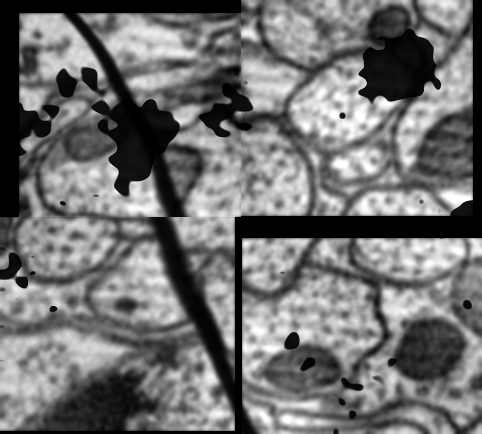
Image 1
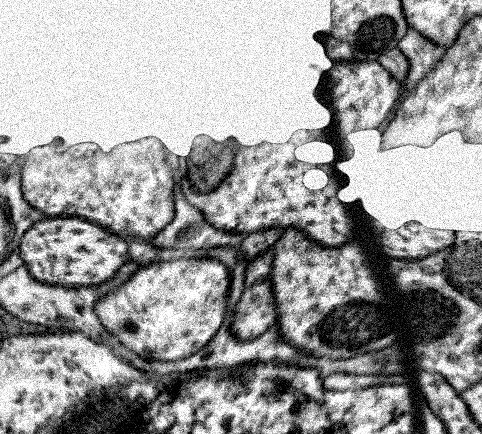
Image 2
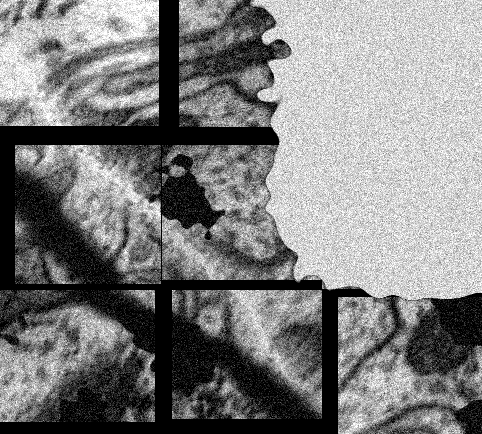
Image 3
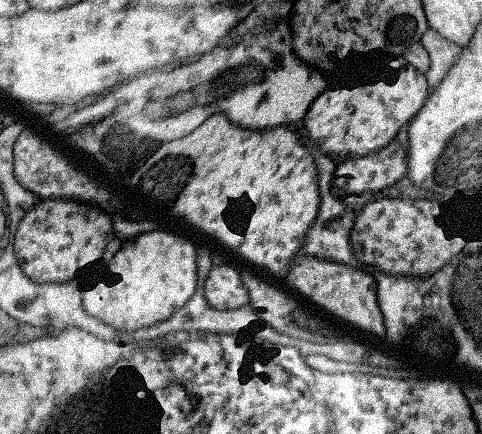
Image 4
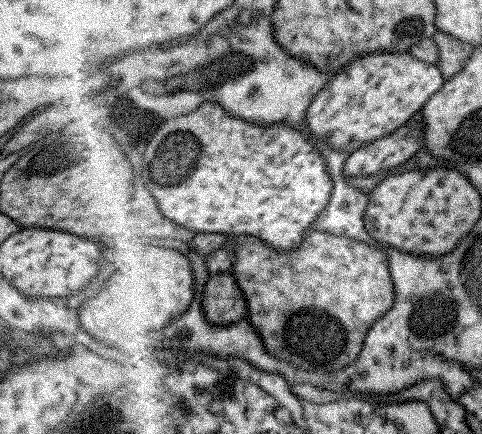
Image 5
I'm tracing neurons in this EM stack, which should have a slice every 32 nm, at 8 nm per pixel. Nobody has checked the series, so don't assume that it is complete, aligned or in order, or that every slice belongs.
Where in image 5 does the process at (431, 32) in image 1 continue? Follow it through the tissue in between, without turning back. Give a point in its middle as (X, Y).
(453, 53)

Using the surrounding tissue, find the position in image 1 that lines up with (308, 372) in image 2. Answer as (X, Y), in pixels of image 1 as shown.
(260, 408)

